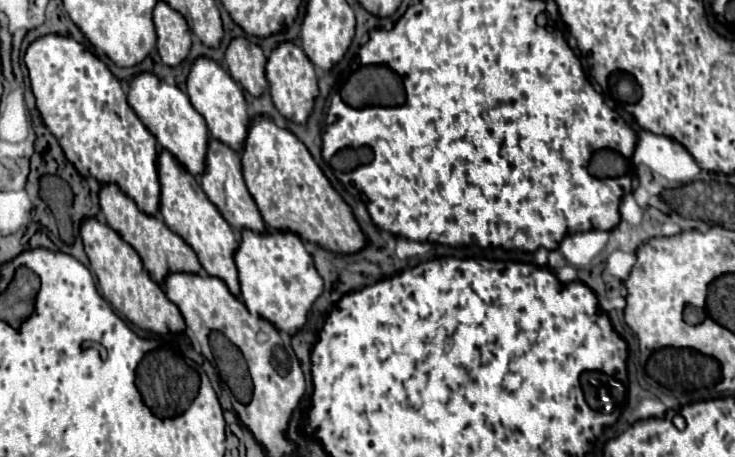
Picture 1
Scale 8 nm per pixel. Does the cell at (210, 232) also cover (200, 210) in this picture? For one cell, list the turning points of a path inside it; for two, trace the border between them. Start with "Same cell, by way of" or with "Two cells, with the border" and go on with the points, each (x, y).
Same cell, by way of (195, 222)

